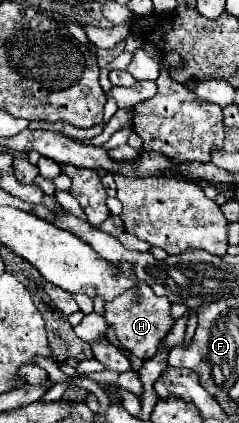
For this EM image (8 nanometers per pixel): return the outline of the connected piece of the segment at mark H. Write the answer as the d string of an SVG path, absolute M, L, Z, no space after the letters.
M113 263L113 269L117 273L123 273L125 277L131 277L135 281L135 289L127 289L127 293L121 293L119 297L105 303L105 321L113 327L119 343L129 349L133 355L141 357L143 361L151 359L157 353L157 347L161 339L173 329L175 319L171 317L171 303L165 297L159 297L153 293L153 289L135 277L131 265L127 263Z

